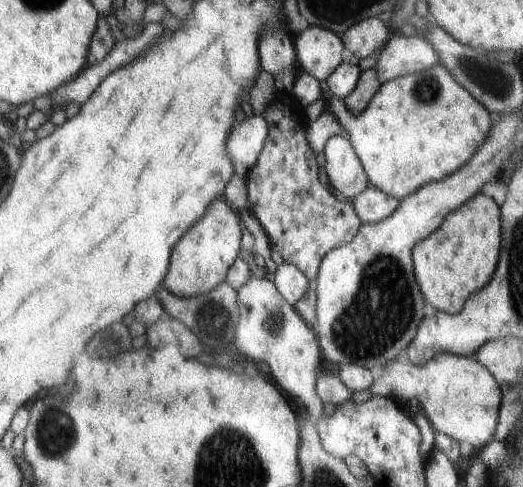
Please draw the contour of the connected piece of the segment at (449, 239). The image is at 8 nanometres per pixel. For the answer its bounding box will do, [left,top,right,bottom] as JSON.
[414,192,501,315]

